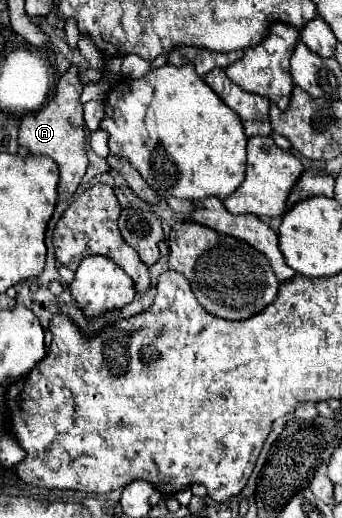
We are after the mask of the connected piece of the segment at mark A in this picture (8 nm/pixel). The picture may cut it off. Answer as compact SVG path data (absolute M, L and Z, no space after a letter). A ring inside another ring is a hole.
M72 65L70 71L66 71L58 85L54 97L36 113L26 113L20 121L20 131L18 131L18 145L26 147L32 155L48 155L60 169L60 181L58 181L58 199L70 199L78 185L80 179L86 173L88 159L84 151L84 119L82 119L82 105L80 105L80 93L82 93L82 83L78 79L78 67Z

